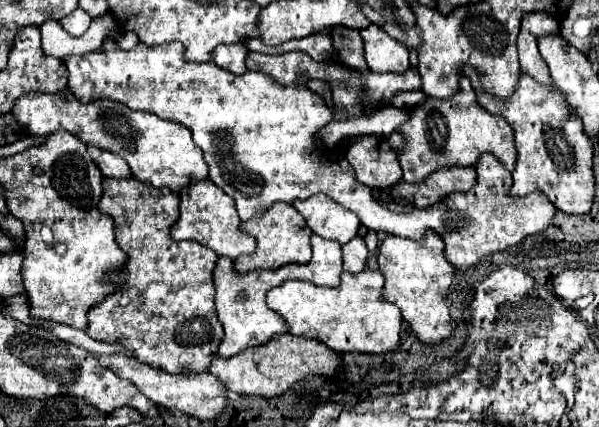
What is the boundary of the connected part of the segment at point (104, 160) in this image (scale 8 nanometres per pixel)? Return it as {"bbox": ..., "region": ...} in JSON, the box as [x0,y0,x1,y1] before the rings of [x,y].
{"bbox":[97,150,131,178],"region":[[[101,150],[101,156],[97,158],[97,166],[103,172],[103,176],[131,178],[131,170],[129,170],[127,162],[109,150]]]}

